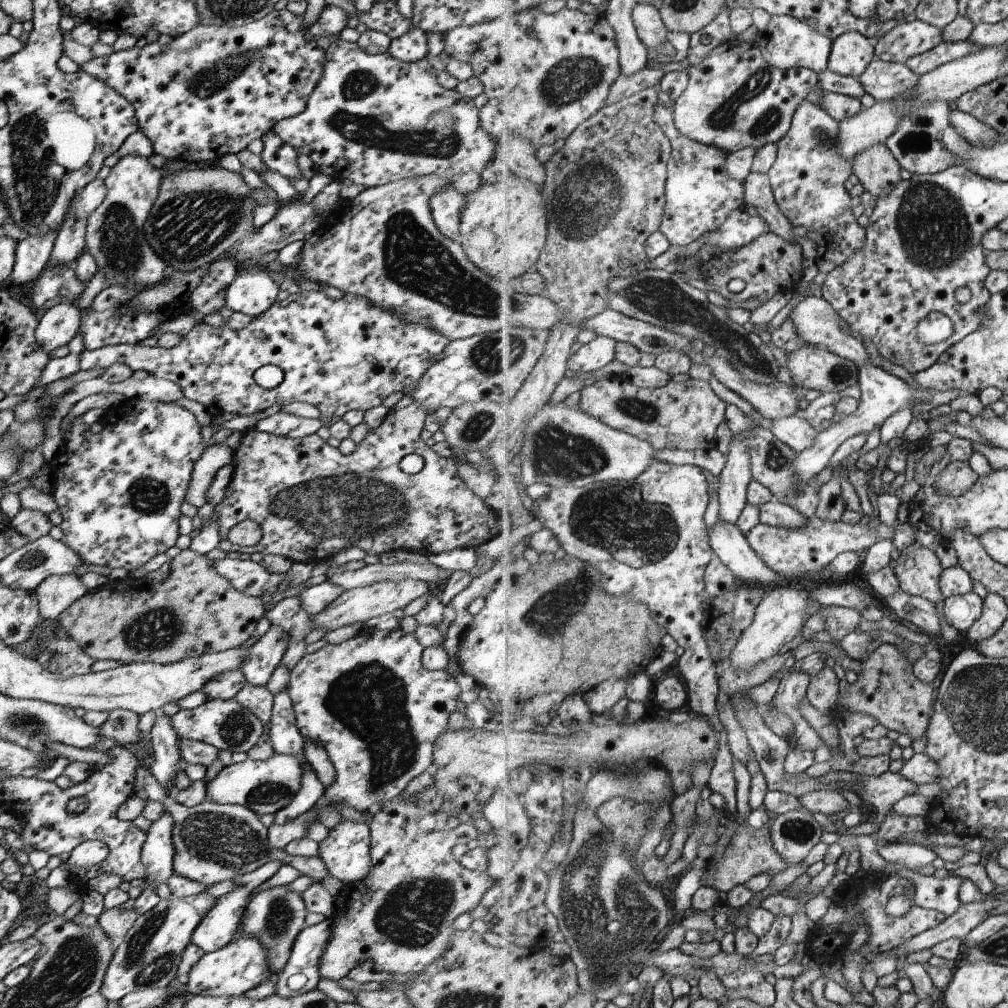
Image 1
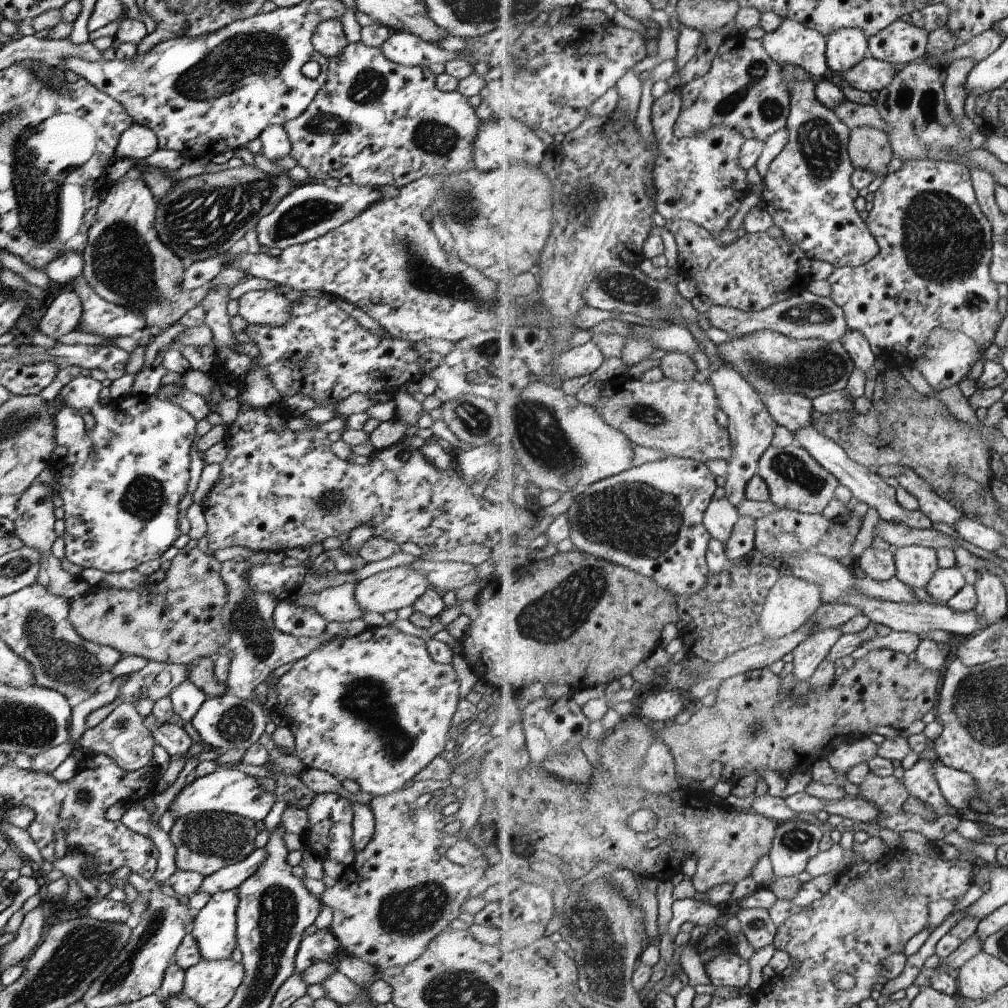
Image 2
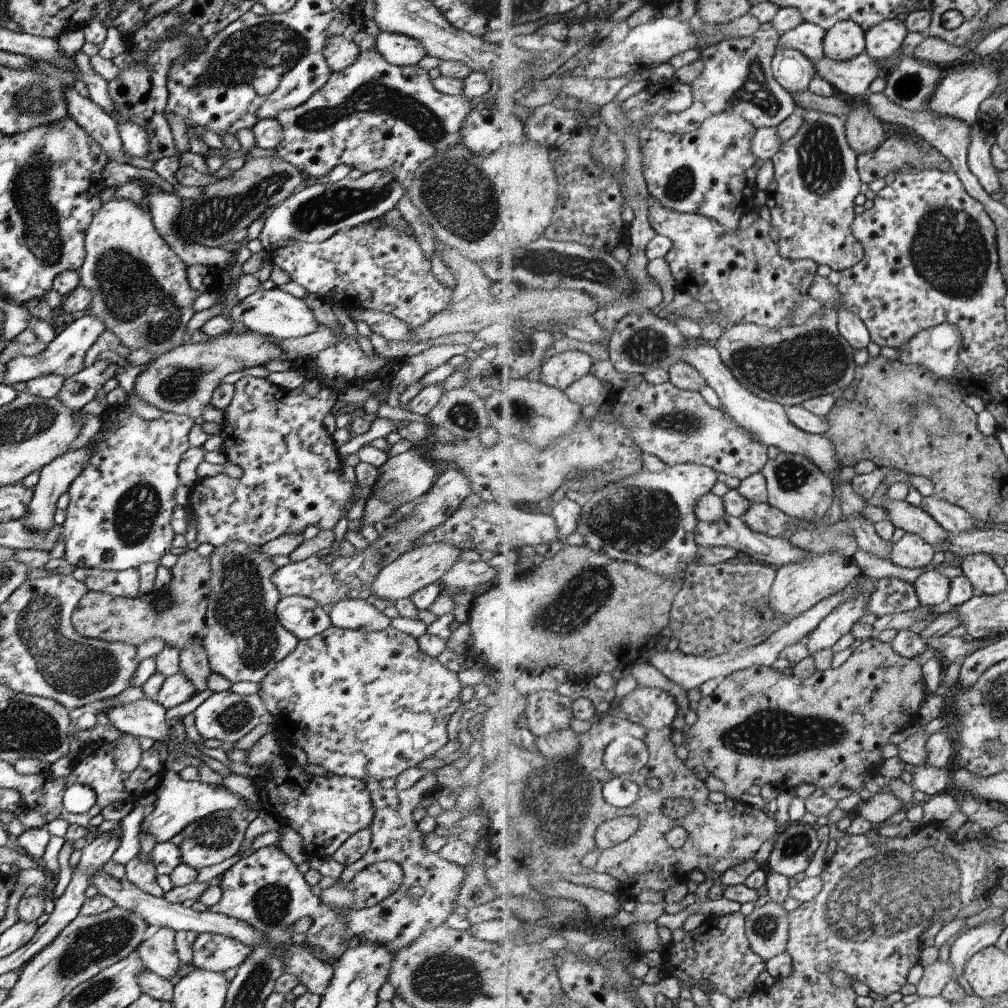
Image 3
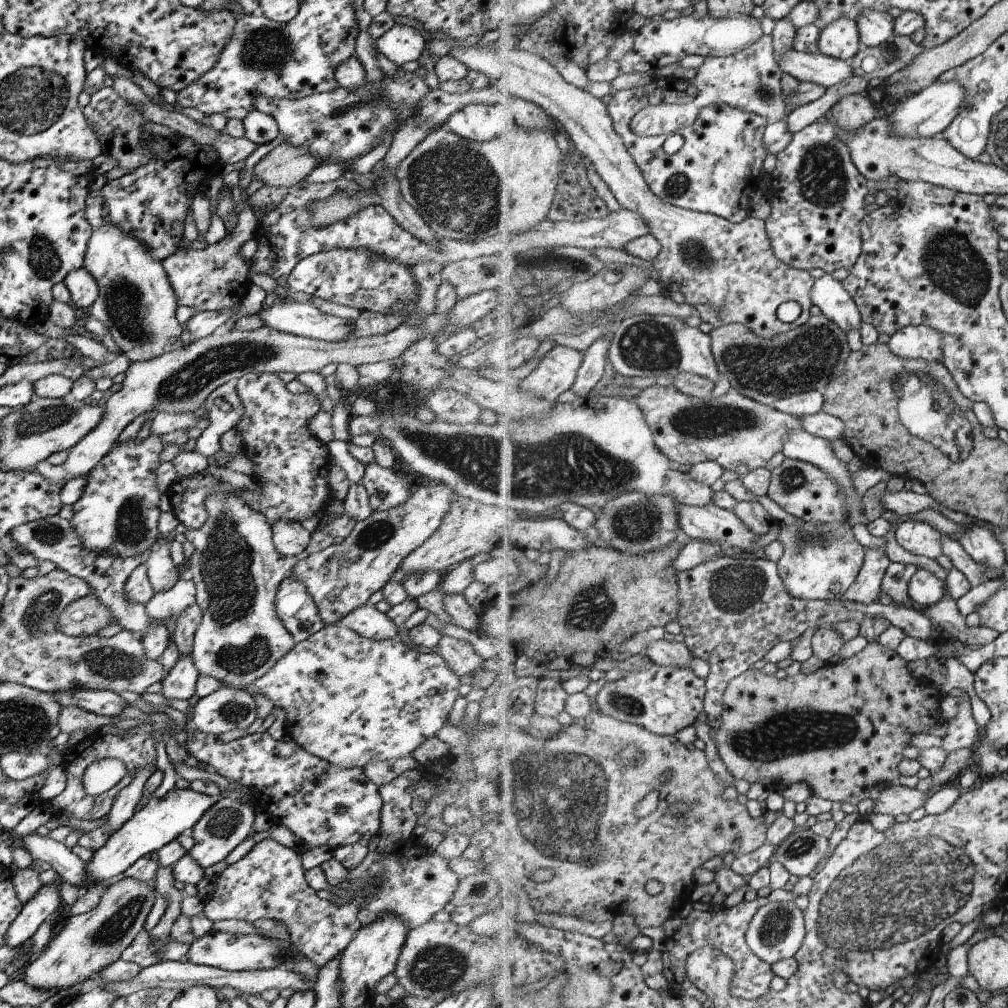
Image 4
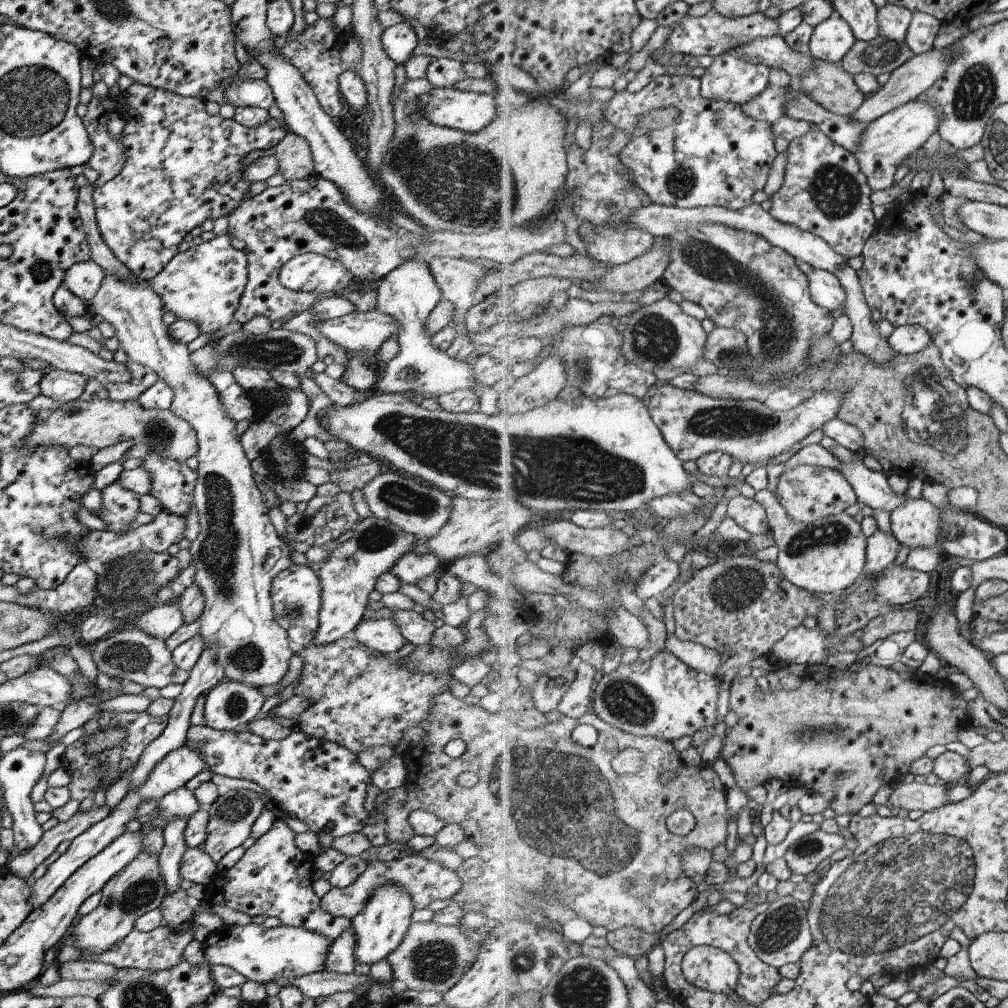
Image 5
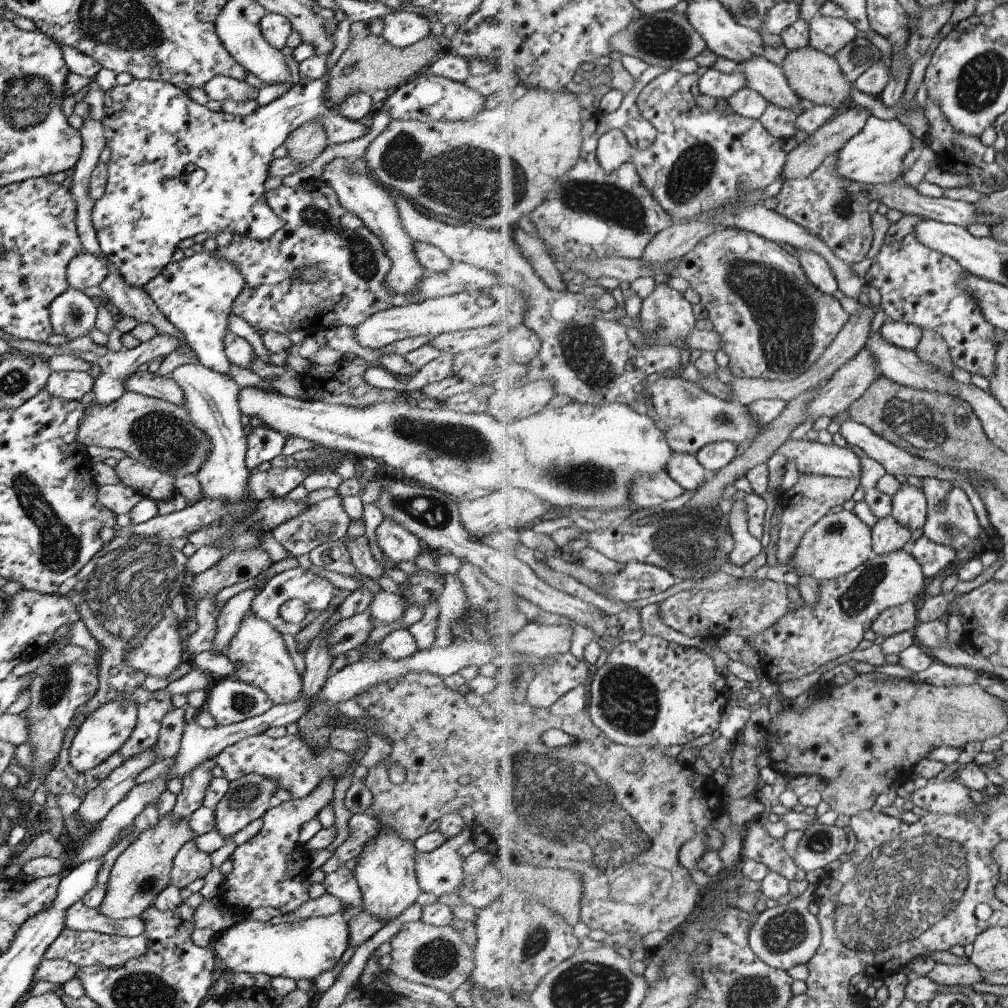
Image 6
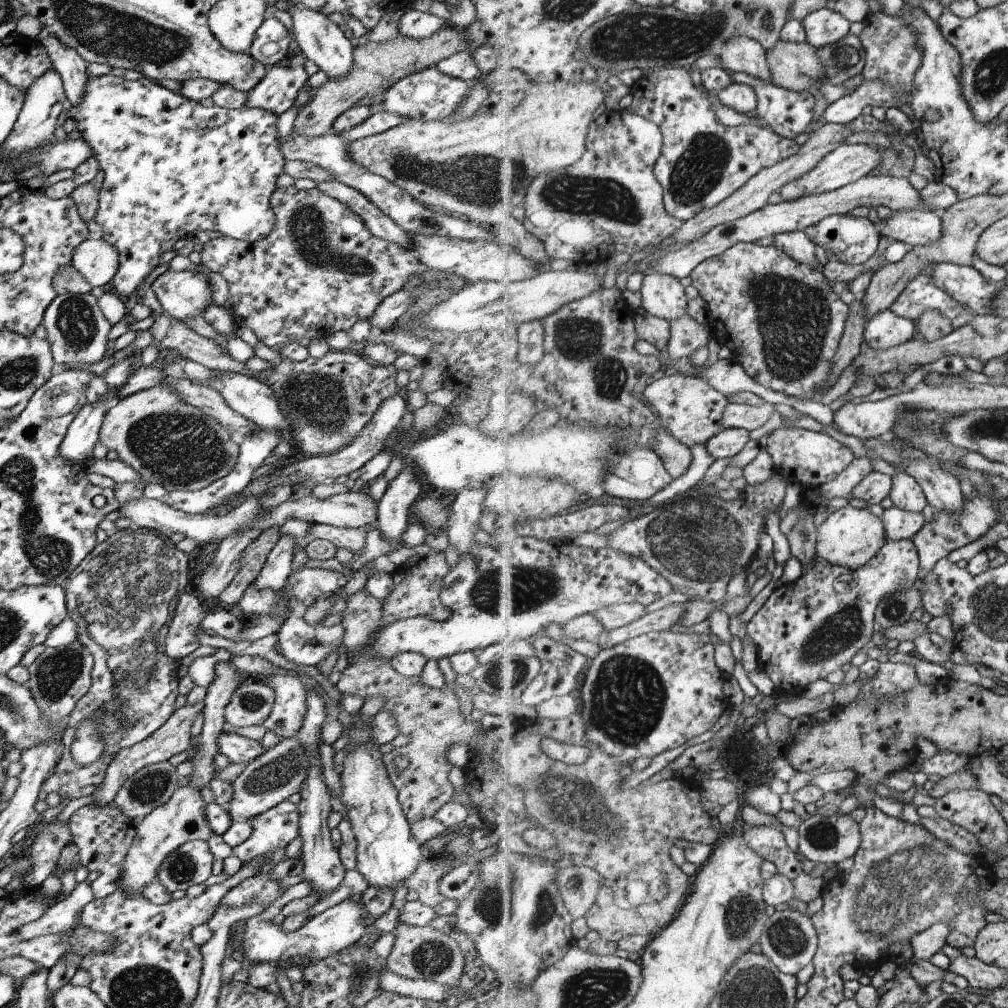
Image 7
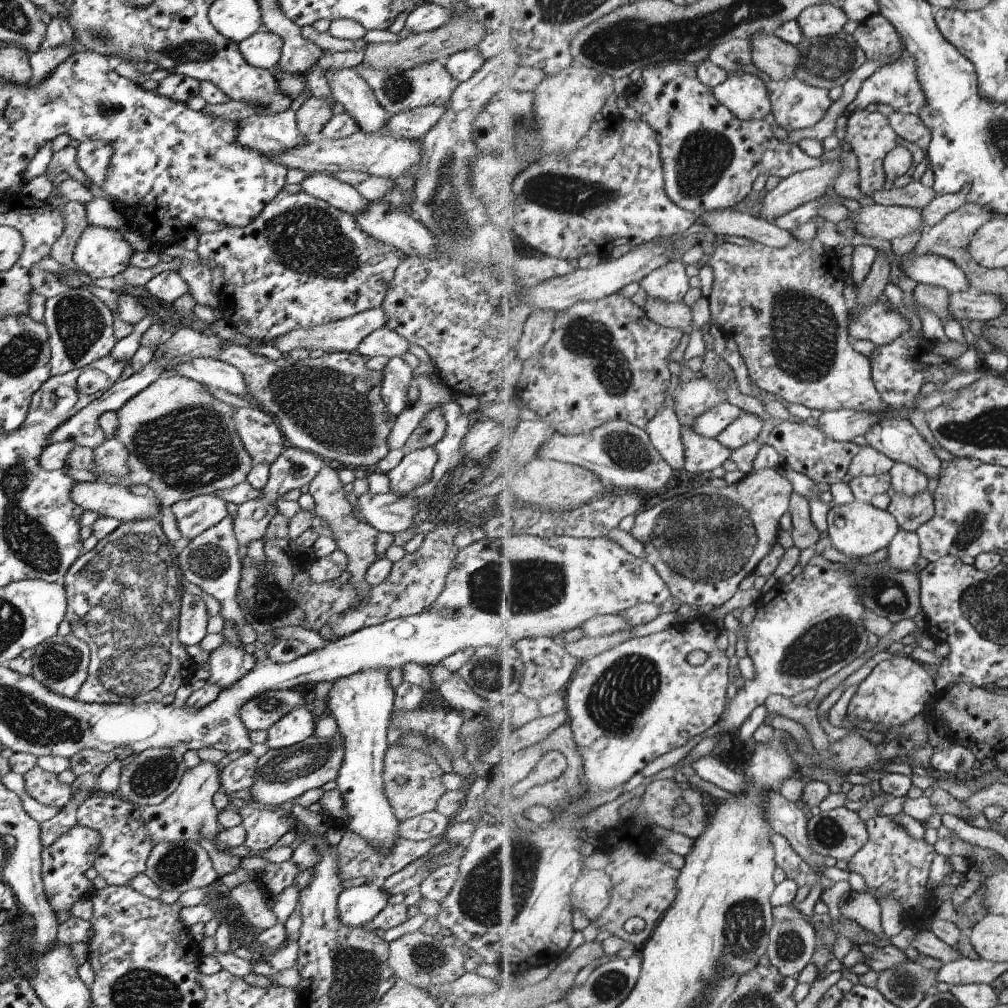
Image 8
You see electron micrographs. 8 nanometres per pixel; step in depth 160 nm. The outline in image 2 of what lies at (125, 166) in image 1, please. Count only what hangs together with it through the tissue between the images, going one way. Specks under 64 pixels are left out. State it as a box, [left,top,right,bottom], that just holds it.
[81,178,207,336]

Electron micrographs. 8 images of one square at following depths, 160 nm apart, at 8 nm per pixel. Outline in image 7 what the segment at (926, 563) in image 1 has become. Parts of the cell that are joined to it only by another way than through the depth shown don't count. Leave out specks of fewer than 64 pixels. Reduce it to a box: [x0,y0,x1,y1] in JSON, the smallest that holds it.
[890,469,928,511]

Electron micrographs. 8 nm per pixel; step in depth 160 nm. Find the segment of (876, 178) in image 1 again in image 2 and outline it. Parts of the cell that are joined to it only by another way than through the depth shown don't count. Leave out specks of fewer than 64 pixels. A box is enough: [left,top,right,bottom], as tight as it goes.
[848,126,895,176]

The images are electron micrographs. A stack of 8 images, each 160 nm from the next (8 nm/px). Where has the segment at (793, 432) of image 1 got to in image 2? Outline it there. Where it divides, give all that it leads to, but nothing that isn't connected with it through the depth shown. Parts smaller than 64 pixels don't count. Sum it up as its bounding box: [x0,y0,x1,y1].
[794,426,932,529]

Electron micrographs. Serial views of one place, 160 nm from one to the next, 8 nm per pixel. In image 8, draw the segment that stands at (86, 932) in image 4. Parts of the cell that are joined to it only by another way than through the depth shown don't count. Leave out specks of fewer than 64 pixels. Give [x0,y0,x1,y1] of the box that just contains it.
[132,760,251,859]

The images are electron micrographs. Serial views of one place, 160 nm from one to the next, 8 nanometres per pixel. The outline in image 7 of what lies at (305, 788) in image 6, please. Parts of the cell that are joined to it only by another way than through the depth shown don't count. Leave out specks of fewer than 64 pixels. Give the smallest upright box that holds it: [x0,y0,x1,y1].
[216,731,265,764]

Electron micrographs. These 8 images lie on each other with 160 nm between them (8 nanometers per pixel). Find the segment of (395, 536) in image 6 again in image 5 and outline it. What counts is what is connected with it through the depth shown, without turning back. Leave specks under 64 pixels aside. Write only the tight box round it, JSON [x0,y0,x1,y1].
[389,541,438,585]

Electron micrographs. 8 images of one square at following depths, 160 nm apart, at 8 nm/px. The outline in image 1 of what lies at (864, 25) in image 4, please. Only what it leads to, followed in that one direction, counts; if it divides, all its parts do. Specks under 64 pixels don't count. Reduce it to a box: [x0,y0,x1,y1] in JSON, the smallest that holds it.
[876,20,944,64]

